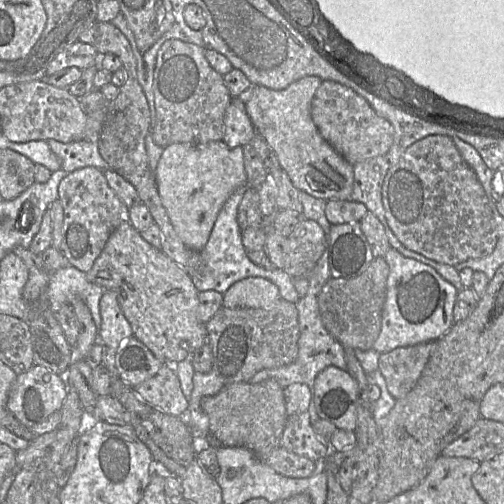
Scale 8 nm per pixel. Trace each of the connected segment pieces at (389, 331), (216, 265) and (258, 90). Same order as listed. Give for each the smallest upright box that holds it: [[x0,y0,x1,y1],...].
[[373,248,458,353],[191,185,299,303],[242,76,353,201]]

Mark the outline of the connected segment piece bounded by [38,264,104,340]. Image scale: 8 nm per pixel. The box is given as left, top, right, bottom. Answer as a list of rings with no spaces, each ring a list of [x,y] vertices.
[[[67,265],[57,271],[49,273],[48,285],[46,286],[43,294],[41,294],[38,301],[48,302],[51,310],[56,313],[65,304],[71,304],[73,298],[80,298],[85,302],[89,308],[93,321],[97,329],[97,340],[98,332],[101,327],[101,315],[99,309],[99,302],[103,295],[104,289],[99,285],[93,284],[86,278],[86,273],[78,270],[77,268]]]

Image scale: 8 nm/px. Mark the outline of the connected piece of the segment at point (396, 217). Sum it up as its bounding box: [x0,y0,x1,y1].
[382,136,497,266]

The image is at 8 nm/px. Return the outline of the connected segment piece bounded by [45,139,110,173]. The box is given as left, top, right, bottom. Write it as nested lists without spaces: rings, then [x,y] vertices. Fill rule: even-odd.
[[[53,139],[45,140],[51,151],[59,158],[61,169],[67,173],[93,166],[101,171],[110,169],[98,150],[97,141],[75,141],[62,143]]]

